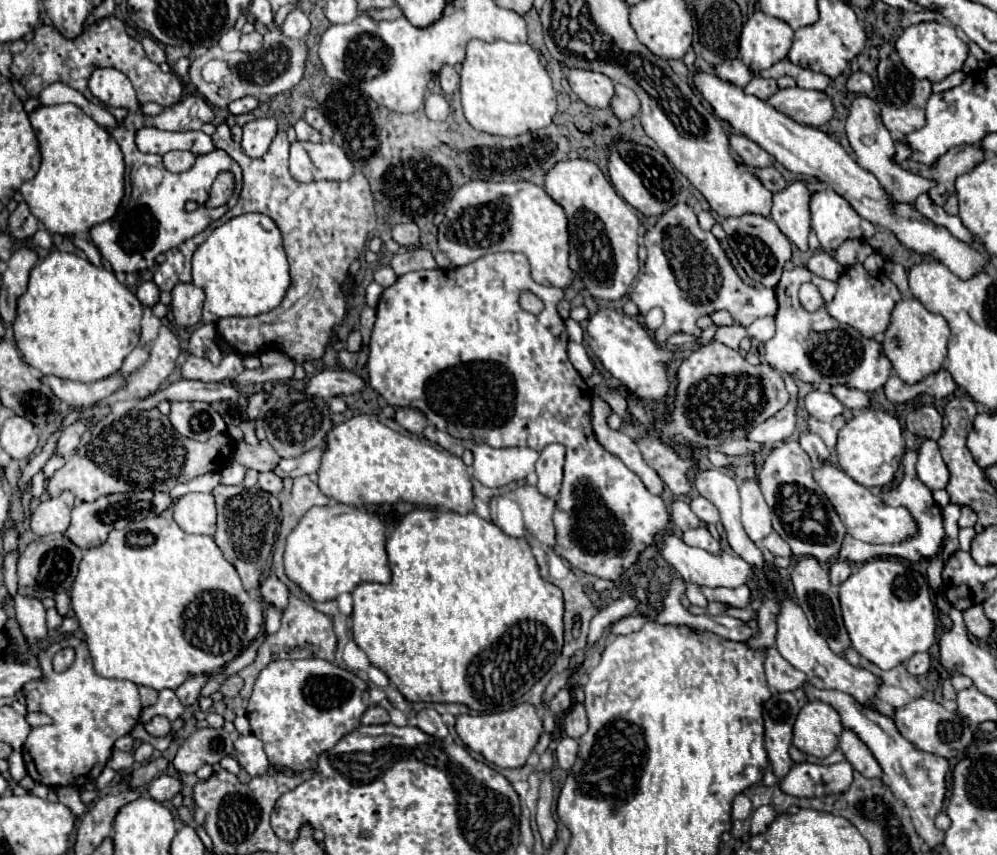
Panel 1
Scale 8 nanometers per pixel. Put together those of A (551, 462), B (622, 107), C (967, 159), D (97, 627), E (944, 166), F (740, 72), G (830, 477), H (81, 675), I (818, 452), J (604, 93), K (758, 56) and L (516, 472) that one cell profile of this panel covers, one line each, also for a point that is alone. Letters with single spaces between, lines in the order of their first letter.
A
B
C E
D
F
G
H
I
J
K
L

